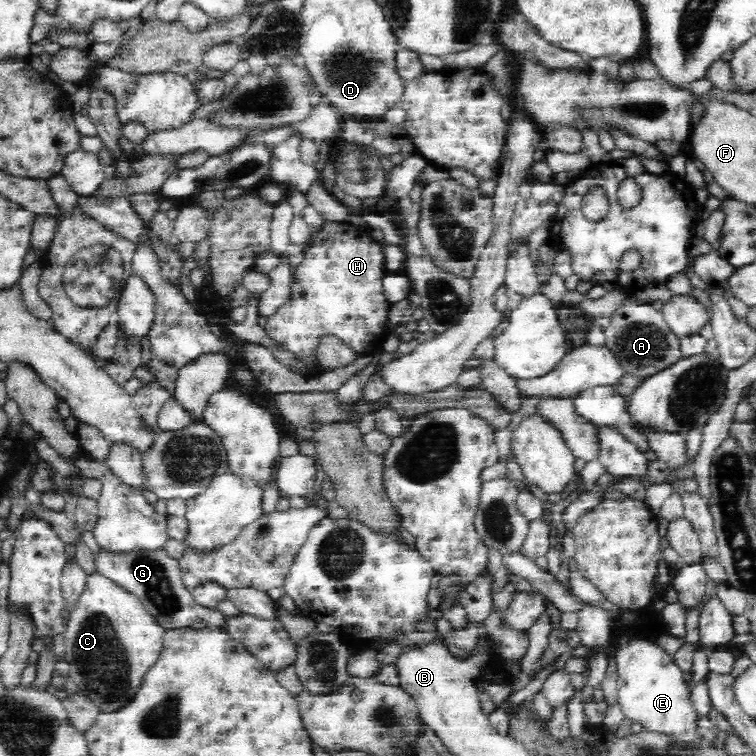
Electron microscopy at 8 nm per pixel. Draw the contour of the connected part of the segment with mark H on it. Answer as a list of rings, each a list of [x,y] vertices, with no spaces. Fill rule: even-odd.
[[[322,220],[322,224],[309,225],[309,237],[304,243],[304,257],[290,270],[290,292],[288,298],[268,316],[264,327],[271,338],[286,346],[295,354],[302,356],[312,365],[316,364],[312,348],[316,340],[324,334],[334,334],[343,344],[350,346],[359,355],[368,355],[382,351],[387,340],[384,333],[384,322],[388,318],[390,304],[382,295],[382,278],[386,275],[382,262],[380,245],[367,234],[363,227],[350,224],[348,221]]]

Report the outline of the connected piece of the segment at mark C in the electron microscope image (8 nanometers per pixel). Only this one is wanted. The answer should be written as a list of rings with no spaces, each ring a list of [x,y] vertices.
[[[98,572],[87,577],[84,592],[68,617],[67,627],[63,633],[63,658],[69,666],[69,675],[75,682],[77,692],[94,704],[99,714],[112,714],[130,706],[141,691],[142,680],[160,658],[166,629],[156,624],[136,596]]]

